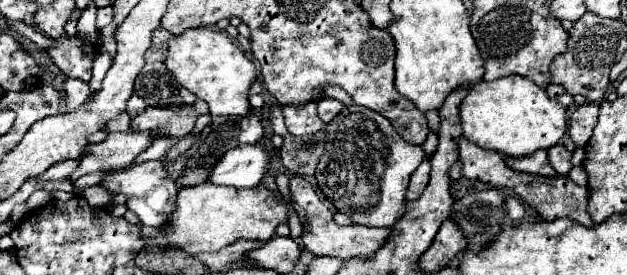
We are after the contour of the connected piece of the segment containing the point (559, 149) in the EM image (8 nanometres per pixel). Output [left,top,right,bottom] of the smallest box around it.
[548,145,572,173]

